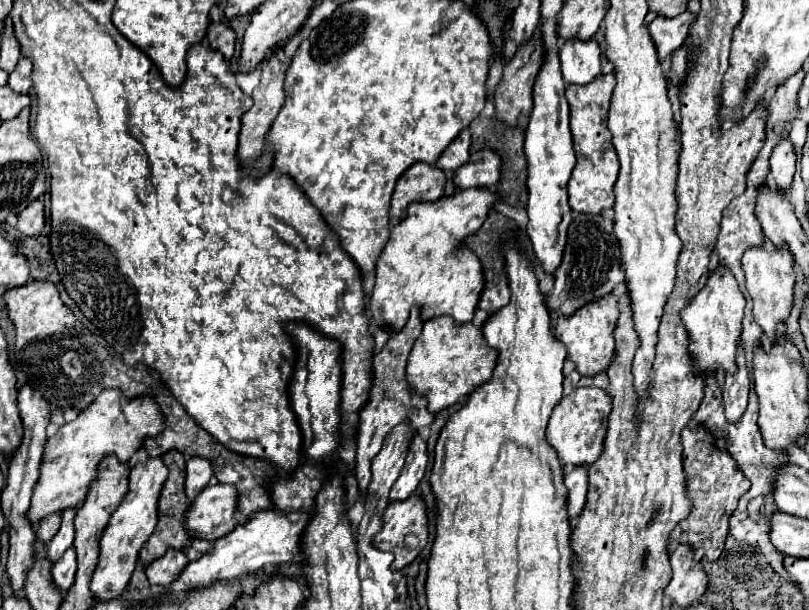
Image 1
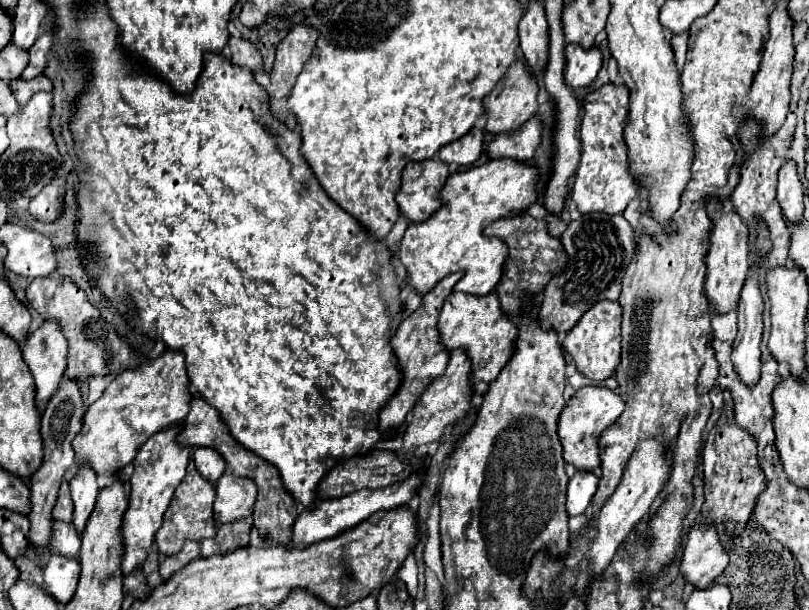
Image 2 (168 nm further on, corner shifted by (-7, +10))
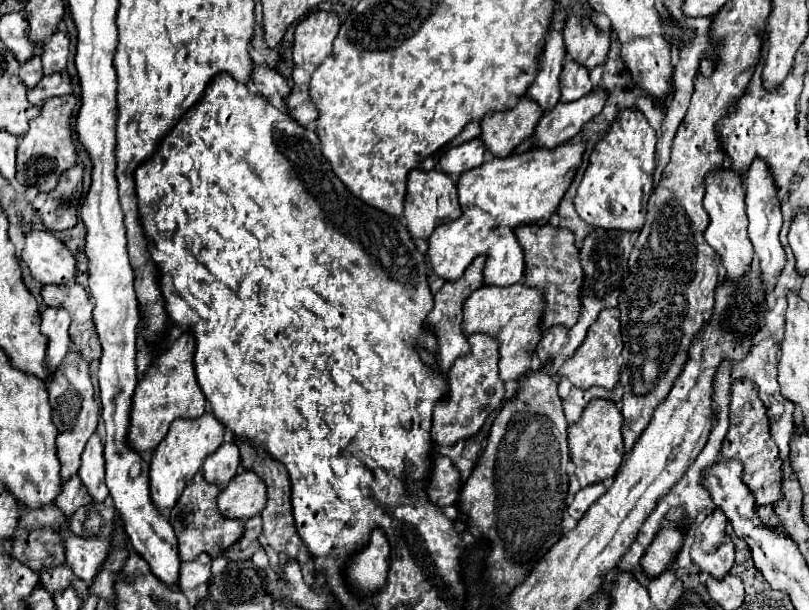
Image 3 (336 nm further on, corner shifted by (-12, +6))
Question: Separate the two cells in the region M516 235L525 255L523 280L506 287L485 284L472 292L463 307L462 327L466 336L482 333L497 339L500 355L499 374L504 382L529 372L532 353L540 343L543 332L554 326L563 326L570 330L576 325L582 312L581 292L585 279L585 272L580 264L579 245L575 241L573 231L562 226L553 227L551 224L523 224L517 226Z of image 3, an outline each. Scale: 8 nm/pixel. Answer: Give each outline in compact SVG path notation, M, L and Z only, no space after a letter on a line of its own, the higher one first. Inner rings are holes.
M523 224L517 226L516 235L525 255L521 284L539 289L546 300L541 329L546 332L551 327L563 326L570 330L576 325L582 312L581 292L585 279L574 232L562 226L553 227L551 224Z
M521 282L506 287L483 285L472 292L463 307L463 330L466 336L473 333L490 335L499 343L499 374L507 382L529 372L532 353L540 343L543 330L541 321L546 307L544 293Z

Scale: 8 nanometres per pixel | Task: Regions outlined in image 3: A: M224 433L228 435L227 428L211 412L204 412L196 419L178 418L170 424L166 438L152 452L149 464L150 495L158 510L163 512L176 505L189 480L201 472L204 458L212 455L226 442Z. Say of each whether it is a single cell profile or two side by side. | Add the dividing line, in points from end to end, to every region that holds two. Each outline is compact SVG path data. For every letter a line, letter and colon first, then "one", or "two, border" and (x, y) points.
A: one

